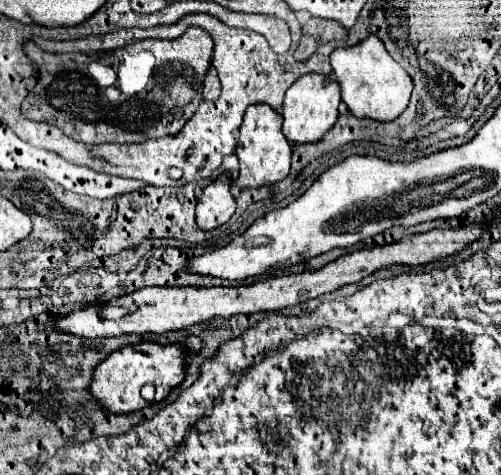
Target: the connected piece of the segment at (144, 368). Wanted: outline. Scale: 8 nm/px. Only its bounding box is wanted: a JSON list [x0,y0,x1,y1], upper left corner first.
[88,342,184,414]

